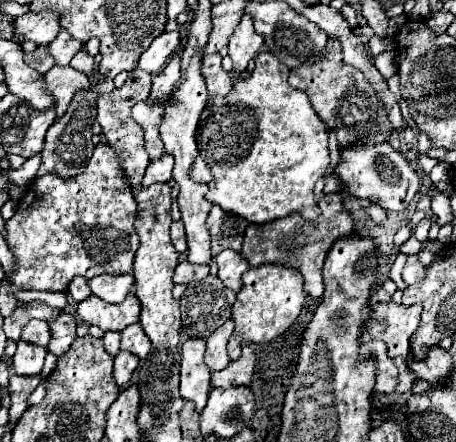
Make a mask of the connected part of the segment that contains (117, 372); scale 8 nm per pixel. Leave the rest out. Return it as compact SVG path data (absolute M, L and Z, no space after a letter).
M121 351L117 357L115 357L115 369L113 369L113 375L115 375L115 381L119 387L127 385L133 371L137 369L139 365L139 357L135 357L133 353L125 353Z

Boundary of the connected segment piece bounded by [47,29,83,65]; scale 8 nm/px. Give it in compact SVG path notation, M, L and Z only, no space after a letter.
M65 29L59 31L55 41L47 45L47 49L55 57L57 65L69 65L69 61L75 57L77 51L81 51L81 47L83 47L83 43L75 41L75 37L71 37Z

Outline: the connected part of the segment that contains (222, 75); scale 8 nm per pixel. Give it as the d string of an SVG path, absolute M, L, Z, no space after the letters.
M213 53L203 59L203 75L207 81L209 95L229 95L233 81L227 71L221 67L221 55Z

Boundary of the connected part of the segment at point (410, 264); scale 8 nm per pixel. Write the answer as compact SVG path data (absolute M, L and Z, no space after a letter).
M411 255L411 257L407 257L407 263L405 263L405 267L403 267L403 281L405 281L407 285L415 285L415 283L423 281L425 271L427 271L427 267L421 265L419 257L417 257L417 255Z

